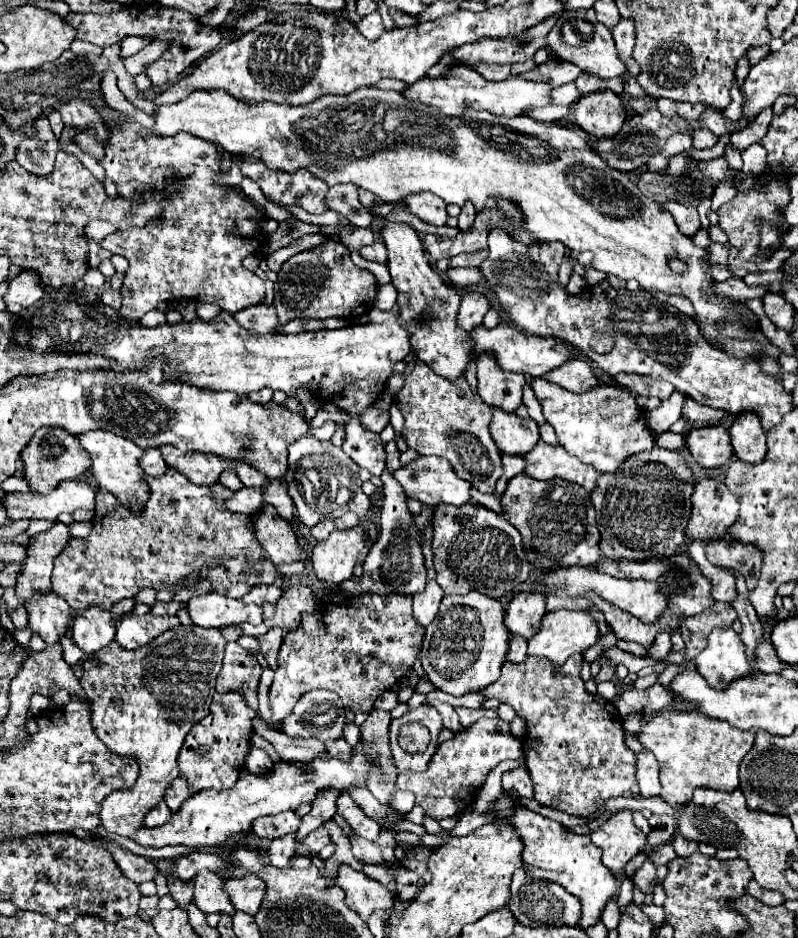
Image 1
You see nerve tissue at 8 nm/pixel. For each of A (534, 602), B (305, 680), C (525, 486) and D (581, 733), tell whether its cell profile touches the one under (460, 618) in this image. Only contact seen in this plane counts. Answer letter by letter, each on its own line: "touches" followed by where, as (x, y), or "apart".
A: touches (504, 622)
B: touches (421, 643)
C: apart
D: touches (497, 679)

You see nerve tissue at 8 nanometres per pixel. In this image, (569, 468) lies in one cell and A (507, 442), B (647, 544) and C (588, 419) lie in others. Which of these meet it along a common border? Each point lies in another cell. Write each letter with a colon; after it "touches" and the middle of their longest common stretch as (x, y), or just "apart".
A: touches (531, 449)
B: touches (596, 482)
C: touches (578, 458)

